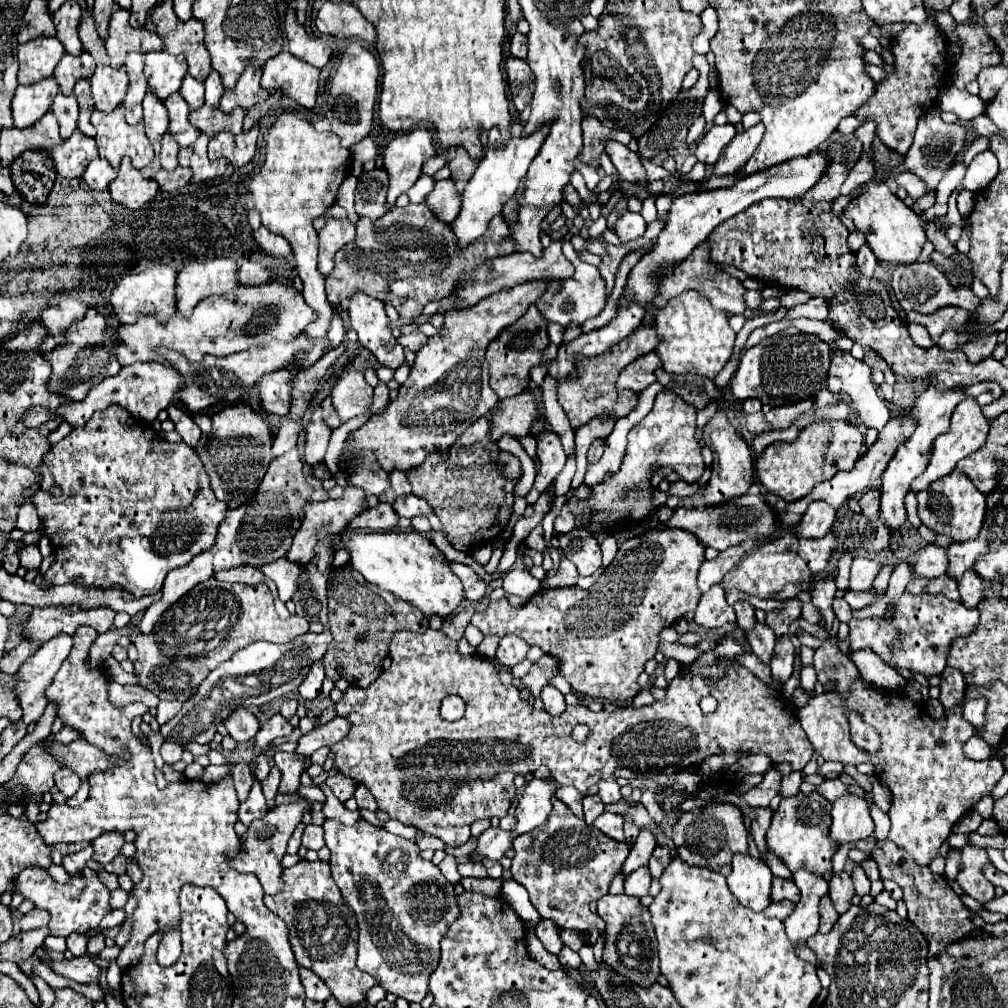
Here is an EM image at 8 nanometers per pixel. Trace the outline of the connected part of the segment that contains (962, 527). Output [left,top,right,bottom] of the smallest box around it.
[916,470,986,542]

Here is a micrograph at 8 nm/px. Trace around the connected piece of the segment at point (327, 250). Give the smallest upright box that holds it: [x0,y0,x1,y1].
[318,218,356,276]

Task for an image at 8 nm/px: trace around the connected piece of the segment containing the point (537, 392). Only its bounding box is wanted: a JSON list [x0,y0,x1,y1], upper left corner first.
[490,388,548,440]

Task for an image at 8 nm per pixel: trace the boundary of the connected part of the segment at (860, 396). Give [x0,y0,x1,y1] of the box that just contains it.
[826,352,892,432]

